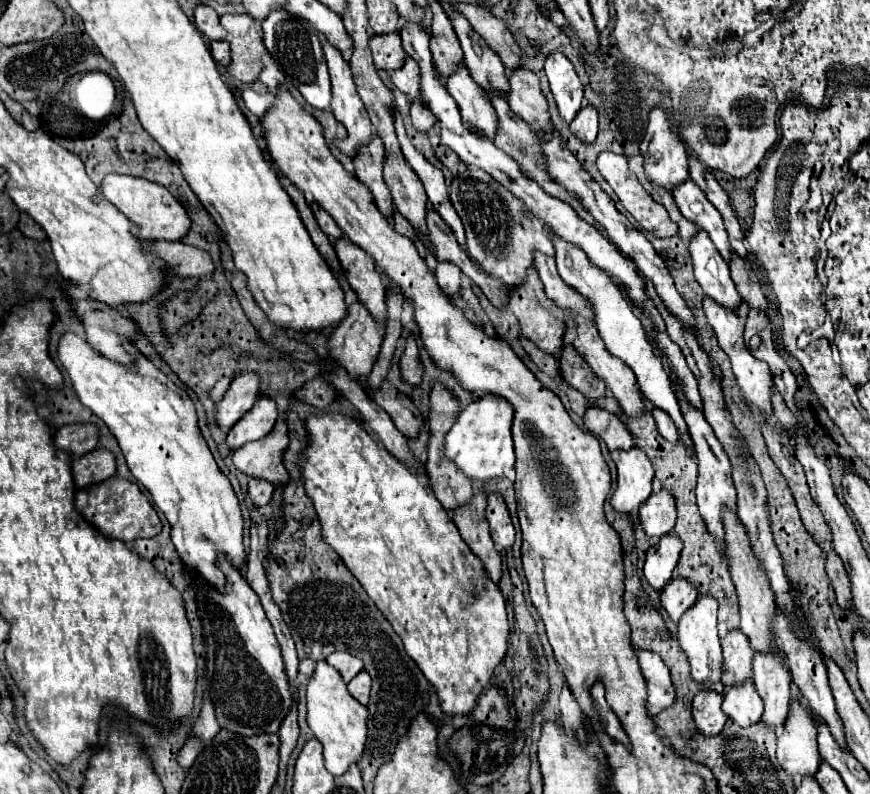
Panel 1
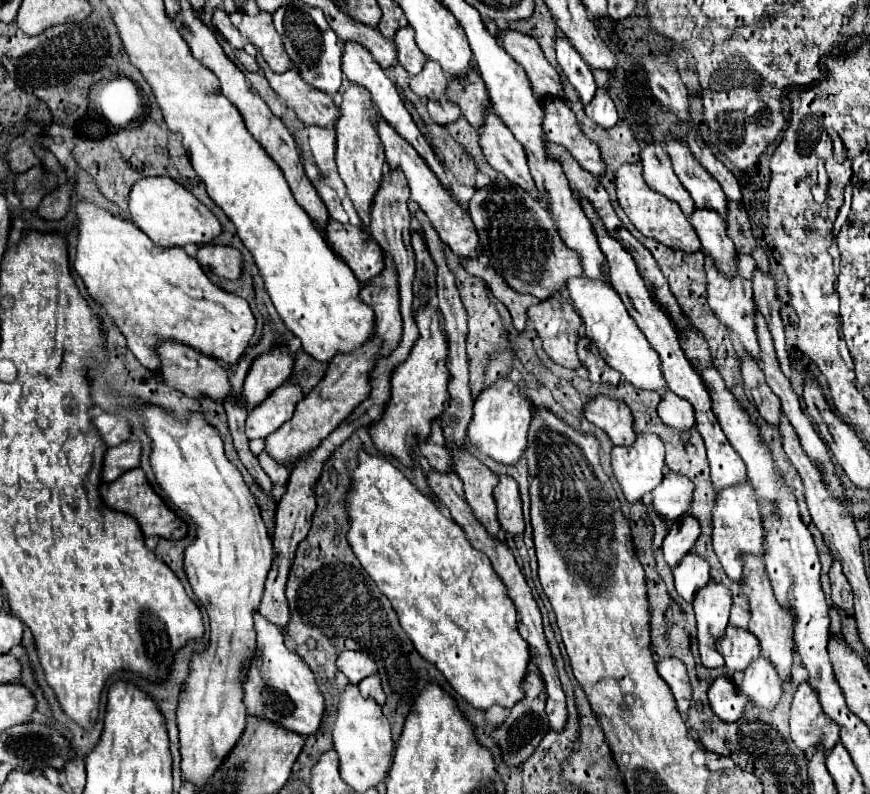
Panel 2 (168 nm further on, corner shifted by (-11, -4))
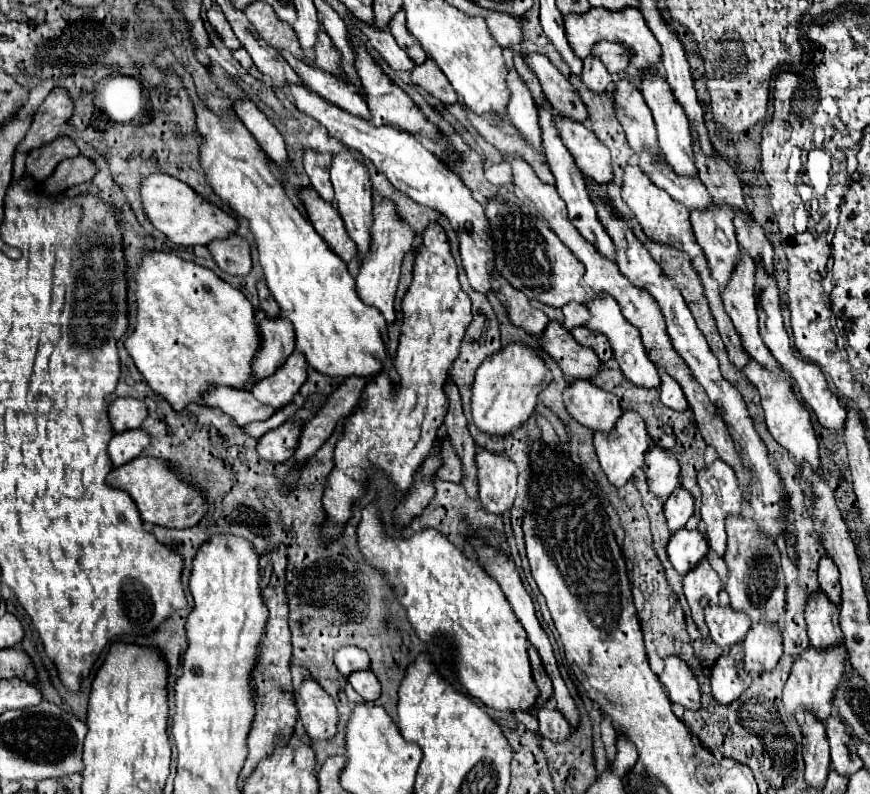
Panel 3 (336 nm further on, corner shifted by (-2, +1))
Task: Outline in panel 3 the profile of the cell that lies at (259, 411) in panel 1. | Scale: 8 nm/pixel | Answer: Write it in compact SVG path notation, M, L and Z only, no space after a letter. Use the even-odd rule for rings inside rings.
M294 351L272 377L260 379L252 387L252 395L262 405L280 411L294 401L304 381L306 381L306 359L298 351Z

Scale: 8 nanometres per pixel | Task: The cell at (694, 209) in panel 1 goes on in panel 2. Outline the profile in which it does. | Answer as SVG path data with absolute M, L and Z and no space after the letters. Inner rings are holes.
M667 136L667 152L673 162L673 170L681 184L689 190L697 208L711 208L723 218L727 216L727 198L719 188L719 182L691 156L689 148L677 136Z

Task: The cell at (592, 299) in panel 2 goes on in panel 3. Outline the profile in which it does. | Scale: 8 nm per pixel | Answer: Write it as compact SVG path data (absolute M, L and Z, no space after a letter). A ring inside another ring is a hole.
M602 293L602 295L594 295L592 299L588 299L586 307L588 307L588 313L590 313L590 319L584 323L586 329L590 329L594 333L602 333L610 341L614 359L618 361L624 377L638 387L658 387L660 375L656 371L656 365L648 359L648 351L642 345L638 331L634 327L630 327L630 323L626 323L626 319L622 317L618 303L610 295Z

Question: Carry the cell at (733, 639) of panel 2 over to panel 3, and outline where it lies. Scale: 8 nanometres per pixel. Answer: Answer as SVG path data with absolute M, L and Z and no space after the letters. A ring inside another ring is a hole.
M706 607L706 625L716 645L728 649L740 643L752 627L748 615L732 611L732 607Z

